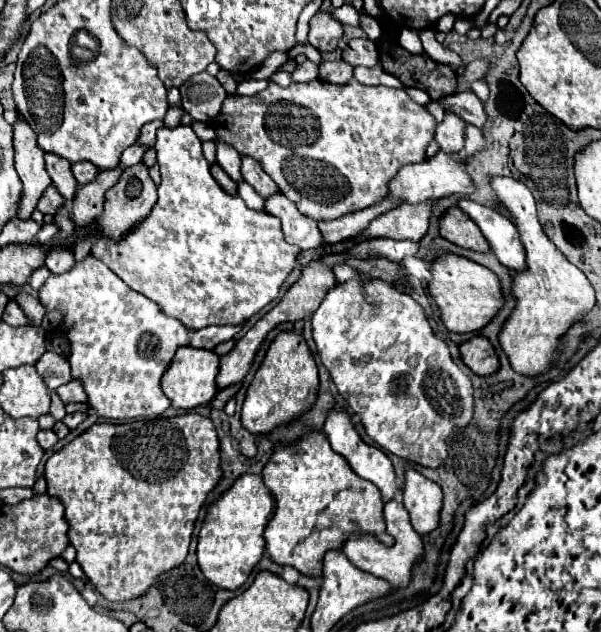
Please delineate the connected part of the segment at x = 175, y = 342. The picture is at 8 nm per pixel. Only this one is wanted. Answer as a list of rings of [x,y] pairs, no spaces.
[[[92,255],[76,261],[68,273],[50,275],[46,283],[38,289],[38,295],[46,311],[58,311],[62,315],[56,331],[62,333],[68,343],[68,363],[72,369],[72,379],[84,385],[84,391],[88,393],[88,407],[94,409],[98,417],[106,419],[162,415],[170,407],[170,399],[160,389],[160,377],[170,365],[176,349],[180,345],[188,345],[188,337],[192,347],[214,349],[218,343],[232,339],[242,329],[242,325],[208,325],[204,329],[192,331],[190,335],[190,331],[180,321],[160,313],[160,307],[154,301],[148,301],[148,297],[132,293],[132,289],[128,289],[128,285],[124,285],[124,281],[116,277],[116,273],[112,273]]]

